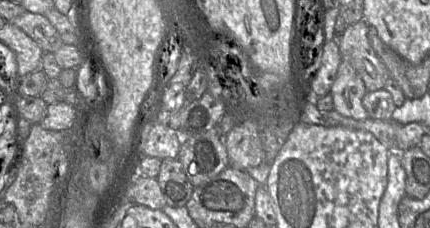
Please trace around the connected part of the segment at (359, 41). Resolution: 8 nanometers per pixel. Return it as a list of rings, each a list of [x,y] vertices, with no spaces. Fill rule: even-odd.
[[[364,19],[348,25],[338,40],[342,60],[347,60],[363,80],[368,92],[383,89],[389,71],[369,43],[369,25]]]

